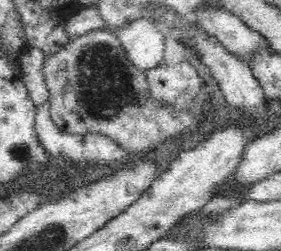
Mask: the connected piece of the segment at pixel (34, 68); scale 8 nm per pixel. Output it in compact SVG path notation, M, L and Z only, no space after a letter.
M38 47L29 48L19 59L18 74L26 84L33 102L38 106L49 99L49 89L43 72L44 53Z

